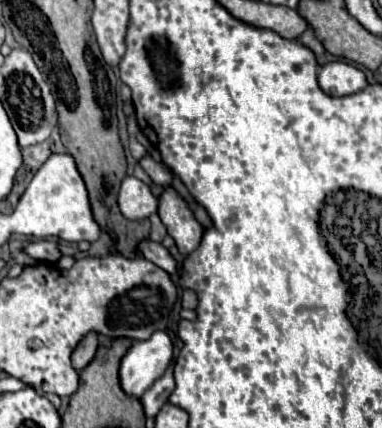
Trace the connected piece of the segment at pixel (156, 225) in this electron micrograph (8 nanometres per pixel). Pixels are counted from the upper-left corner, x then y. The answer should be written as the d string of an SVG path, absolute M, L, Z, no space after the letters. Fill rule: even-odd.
M152 214L152 216L150 216L150 222L152 222L150 240L154 240L154 242L162 242L162 240L164 240L164 236L166 236L166 226L162 224L162 220L160 220L156 214Z

